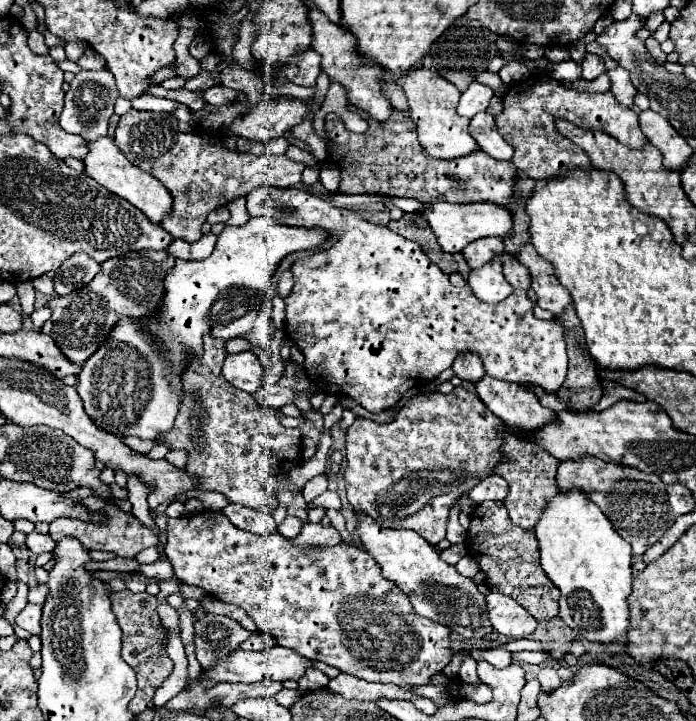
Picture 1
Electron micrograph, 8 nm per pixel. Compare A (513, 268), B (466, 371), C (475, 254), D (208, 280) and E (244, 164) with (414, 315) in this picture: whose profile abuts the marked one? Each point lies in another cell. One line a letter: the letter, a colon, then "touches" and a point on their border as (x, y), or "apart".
A: touches (522, 289)
B: touches (475, 354)
C: apart
D: touches (291, 225)
E: touches (269, 186)

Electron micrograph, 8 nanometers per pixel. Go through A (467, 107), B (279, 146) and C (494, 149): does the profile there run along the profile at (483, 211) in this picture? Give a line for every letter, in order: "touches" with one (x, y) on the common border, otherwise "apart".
A: apart
B: apart
C: apart

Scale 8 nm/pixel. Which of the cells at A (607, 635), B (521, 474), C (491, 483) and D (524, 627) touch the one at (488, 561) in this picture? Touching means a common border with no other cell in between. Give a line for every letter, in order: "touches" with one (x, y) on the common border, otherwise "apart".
A: touches (546, 574)
B: touches (511, 519)
C: touches (489, 499)
D: touches (517, 602)

